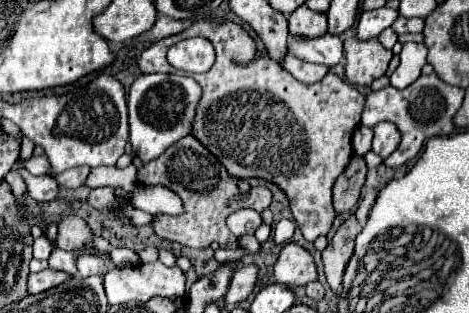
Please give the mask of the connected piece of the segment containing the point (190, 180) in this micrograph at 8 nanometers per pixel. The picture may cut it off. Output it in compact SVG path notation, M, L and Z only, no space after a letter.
M192 135L182 137L182 141L176 141L174 145L170 145L170 149L166 149L166 153L162 153L154 161L142 165L138 169L136 179L140 185L148 185L148 187L164 185L182 199L184 211L180 215L170 217L164 213L156 213L150 225L158 237L176 241L180 245L194 247L194 249L208 247L212 241L220 243L220 247L236 247L238 243L226 225L226 217L244 207L262 213L272 201L272 193L266 187L254 187L246 201L228 203L228 199L232 199L238 193L236 181L228 175L228 171L220 165L220 161Z

